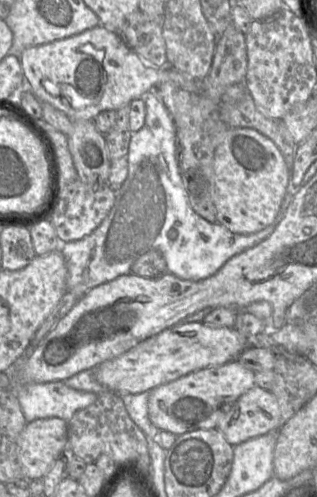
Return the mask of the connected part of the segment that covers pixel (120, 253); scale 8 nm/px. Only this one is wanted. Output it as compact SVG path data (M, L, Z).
M150 91L144 97L139 99L143 99L143 101L145 102L146 107L145 123L144 126L139 131L133 132L131 135L129 150L127 154L128 175L125 181L123 182L122 186L117 191L115 191L116 198L113 207L111 208L110 212L105 217L105 219L101 222L101 224L92 233L90 233L89 235L85 236L82 239L67 242L61 248L61 253L65 258L67 266L67 290L71 291L72 293L75 293L75 295L78 297L84 296L90 289L92 289L95 286L111 281L120 275L131 273L131 267L133 263L136 261L136 259L139 258L144 253L148 252L149 250L159 251L165 259L167 272L175 275L176 277L190 281L200 281L206 279L214 275L233 256L258 245L263 240L268 238L273 233L273 231L277 226L277 224L271 224L262 231L248 235L235 234L232 233L229 229L220 225L219 223L211 223L202 218L200 215L198 215L190 206L186 190L183 186L178 164L178 142L176 135L176 127L167 108L157 95L156 91Z

